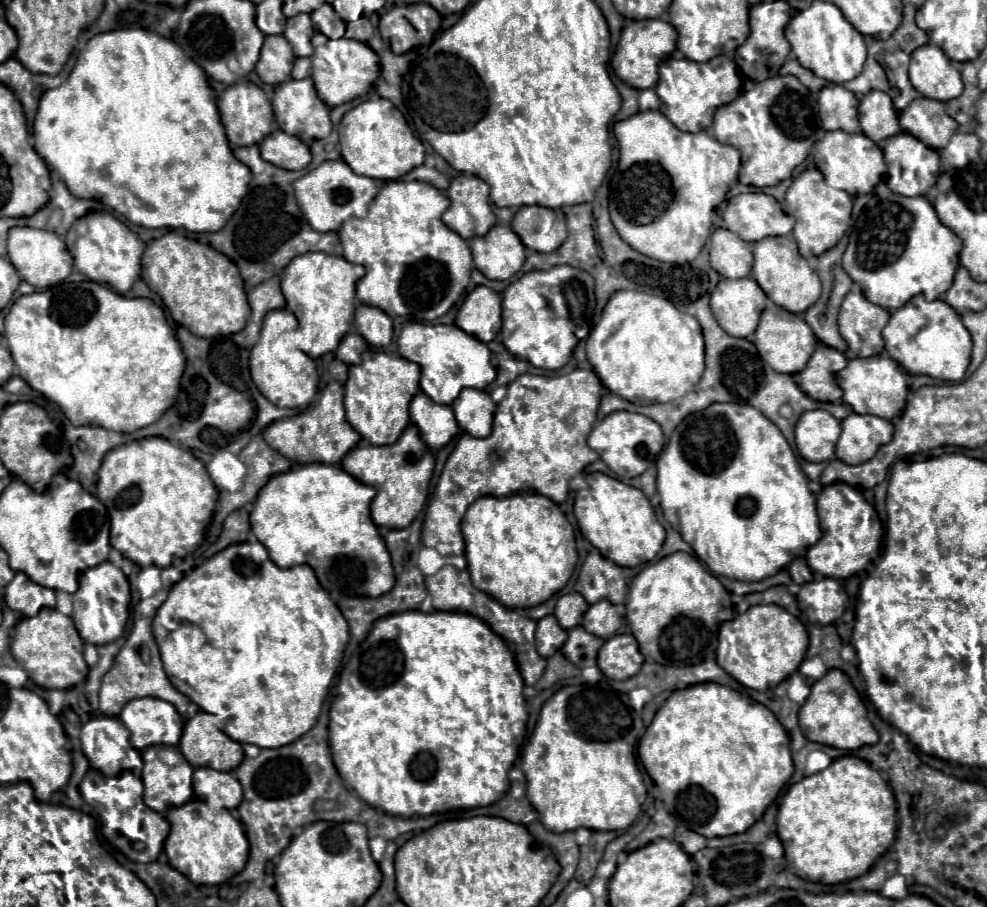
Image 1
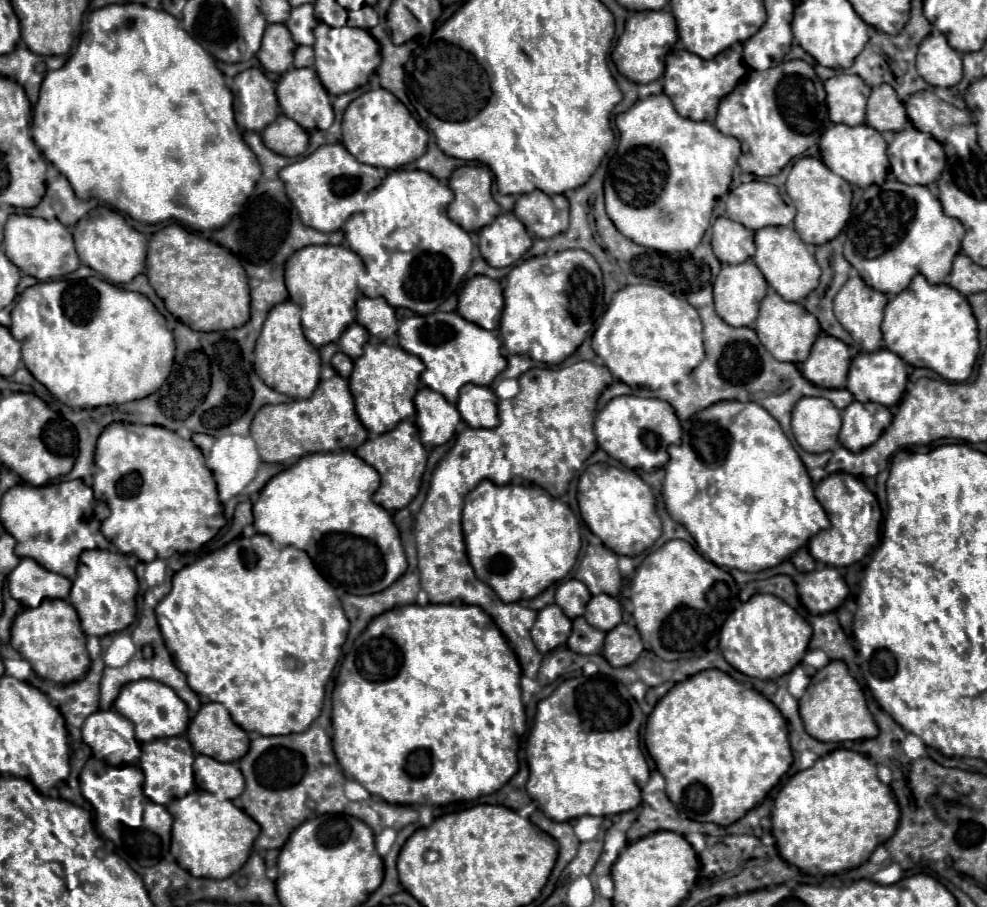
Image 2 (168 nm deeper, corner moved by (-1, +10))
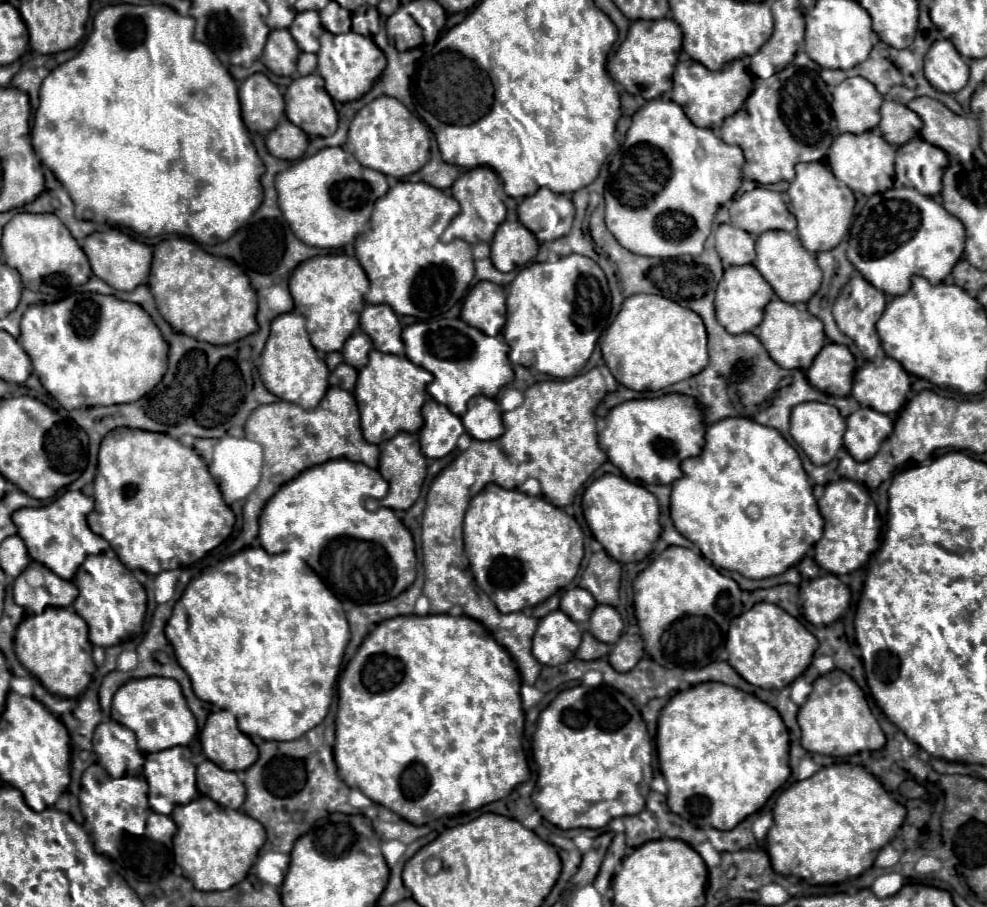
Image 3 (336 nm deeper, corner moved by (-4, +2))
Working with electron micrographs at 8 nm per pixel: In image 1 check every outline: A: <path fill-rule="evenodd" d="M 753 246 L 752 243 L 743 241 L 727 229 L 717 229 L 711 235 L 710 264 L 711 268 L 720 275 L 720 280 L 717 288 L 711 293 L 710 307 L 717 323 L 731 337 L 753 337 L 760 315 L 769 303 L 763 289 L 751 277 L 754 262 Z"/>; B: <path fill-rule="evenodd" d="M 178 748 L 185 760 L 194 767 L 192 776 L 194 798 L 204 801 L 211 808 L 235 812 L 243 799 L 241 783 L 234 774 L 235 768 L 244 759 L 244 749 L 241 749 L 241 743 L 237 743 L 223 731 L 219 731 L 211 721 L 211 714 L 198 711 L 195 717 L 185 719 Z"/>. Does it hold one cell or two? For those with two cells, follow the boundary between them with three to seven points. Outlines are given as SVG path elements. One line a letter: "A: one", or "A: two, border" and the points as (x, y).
A: two, border (750, 277), (735, 278), (720, 278)
B: two, border (194, 768), (208, 766), (216, 770), (233, 772)

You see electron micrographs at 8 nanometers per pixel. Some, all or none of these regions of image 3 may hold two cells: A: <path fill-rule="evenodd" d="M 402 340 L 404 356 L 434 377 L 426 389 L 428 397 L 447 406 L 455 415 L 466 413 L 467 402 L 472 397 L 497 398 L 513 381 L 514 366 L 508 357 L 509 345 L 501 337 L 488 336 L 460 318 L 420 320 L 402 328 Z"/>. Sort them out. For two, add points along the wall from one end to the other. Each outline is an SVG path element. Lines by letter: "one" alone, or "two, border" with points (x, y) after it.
A: one

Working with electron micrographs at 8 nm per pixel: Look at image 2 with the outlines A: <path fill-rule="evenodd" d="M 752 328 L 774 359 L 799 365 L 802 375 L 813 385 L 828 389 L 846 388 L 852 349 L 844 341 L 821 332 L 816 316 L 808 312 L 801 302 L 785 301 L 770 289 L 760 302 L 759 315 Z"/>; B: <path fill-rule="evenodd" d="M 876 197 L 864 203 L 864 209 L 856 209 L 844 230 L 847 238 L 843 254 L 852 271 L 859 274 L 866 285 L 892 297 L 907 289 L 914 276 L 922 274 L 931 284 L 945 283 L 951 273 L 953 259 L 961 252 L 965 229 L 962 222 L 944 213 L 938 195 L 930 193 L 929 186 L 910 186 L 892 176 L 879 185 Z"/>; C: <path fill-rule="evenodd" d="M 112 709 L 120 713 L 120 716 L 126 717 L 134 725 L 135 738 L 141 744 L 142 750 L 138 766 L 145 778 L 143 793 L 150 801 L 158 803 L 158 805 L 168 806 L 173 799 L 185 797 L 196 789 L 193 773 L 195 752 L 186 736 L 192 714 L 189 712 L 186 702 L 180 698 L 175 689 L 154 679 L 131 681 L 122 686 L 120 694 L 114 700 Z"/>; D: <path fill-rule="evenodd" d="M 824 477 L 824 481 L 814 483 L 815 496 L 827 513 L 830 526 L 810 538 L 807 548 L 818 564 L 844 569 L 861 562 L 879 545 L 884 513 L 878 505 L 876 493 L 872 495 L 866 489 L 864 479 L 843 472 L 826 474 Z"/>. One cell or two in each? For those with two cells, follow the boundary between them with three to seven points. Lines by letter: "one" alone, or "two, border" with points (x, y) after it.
A: two, border (820, 331), (811, 346), (807, 359), (799, 365)
B: one
C: two, border (185, 735), (156, 738), (141, 744)
D: one

